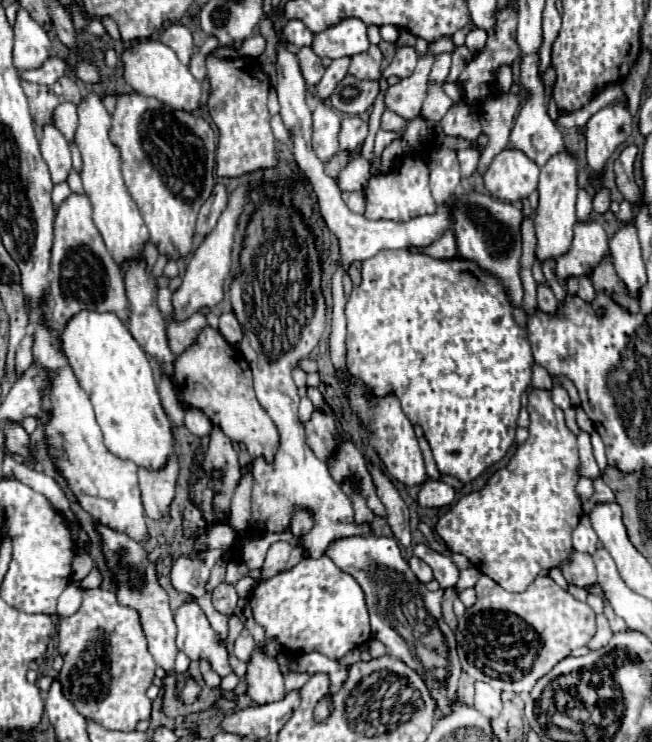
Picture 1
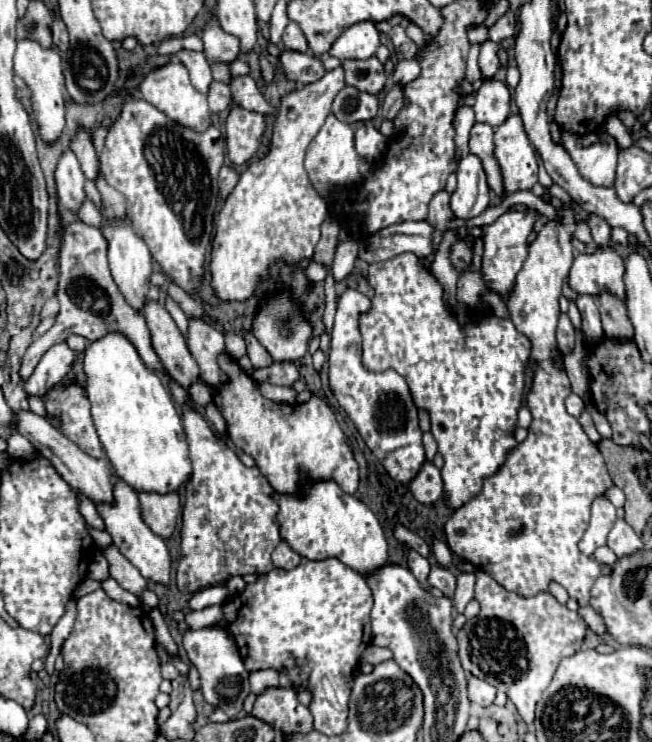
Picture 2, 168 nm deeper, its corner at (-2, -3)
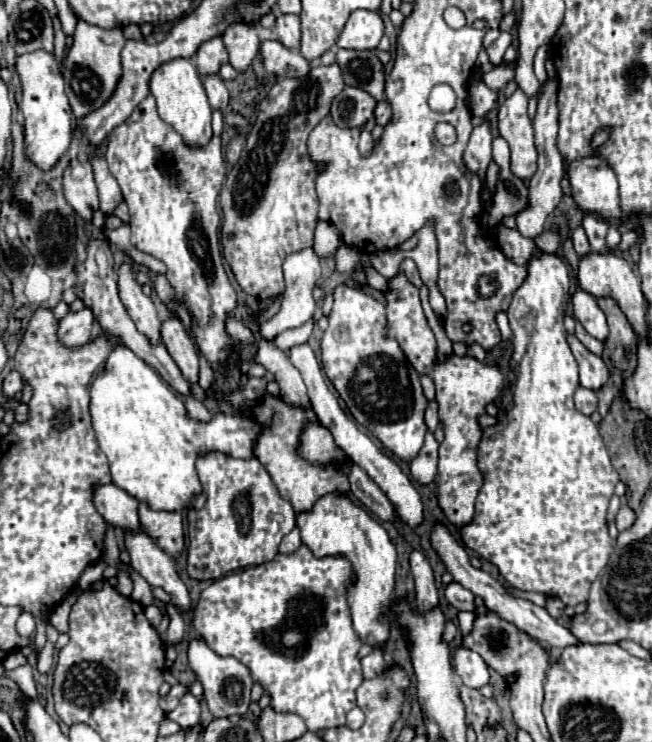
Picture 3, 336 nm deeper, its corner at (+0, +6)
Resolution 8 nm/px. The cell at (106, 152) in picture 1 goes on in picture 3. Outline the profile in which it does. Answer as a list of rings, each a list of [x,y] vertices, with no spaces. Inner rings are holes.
[[[122,262],[116,270],[118,274],[118,290],[120,300],[126,306],[130,318],[134,320],[136,328],[150,336],[150,340],[160,340],[160,318],[156,316],[156,308],[152,300],[142,292],[142,286],[136,280],[136,272],[130,262]]]

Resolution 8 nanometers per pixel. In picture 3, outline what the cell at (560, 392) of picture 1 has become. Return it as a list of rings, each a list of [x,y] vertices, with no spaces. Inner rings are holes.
[[[578,386],[576,392],[574,392],[574,404],[576,404],[576,408],[578,408],[582,414],[590,416],[592,412],[598,410],[598,394],[596,394],[596,392],[590,392],[588,388]]]

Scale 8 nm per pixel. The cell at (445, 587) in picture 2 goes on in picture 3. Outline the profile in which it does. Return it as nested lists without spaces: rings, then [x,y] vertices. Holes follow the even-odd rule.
[[[454,580],[446,586],[444,596],[446,596],[448,604],[452,604],[456,610],[476,610],[474,594],[470,590],[466,590],[462,584],[454,582]]]

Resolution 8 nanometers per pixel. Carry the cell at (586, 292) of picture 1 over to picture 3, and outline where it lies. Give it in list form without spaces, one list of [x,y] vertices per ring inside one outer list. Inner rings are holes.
[[[576,290],[572,294],[572,306],[574,306],[574,318],[582,322],[586,332],[596,340],[604,342],[608,336],[608,326],[604,312],[596,304],[596,298],[584,290]]]

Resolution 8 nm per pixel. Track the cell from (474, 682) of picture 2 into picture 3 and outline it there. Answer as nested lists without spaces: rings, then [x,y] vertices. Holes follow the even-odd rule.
[[[458,648],[454,654],[454,670],[460,676],[462,684],[468,688],[482,688],[490,682],[488,666],[476,652]]]

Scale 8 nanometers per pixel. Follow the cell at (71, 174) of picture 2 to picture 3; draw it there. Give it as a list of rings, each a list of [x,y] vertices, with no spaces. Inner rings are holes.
[[[70,160],[70,166],[64,170],[64,196],[78,216],[84,220],[92,218],[92,212],[98,208],[98,192],[90,162]]]

